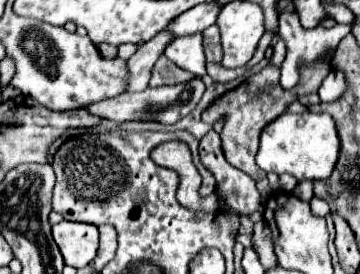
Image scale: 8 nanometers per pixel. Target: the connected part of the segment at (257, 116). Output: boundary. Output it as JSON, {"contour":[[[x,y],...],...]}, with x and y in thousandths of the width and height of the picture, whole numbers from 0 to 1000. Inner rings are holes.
{"contour":[[[872,226],[872,234],[844,234],[839,263],[833,263],[833,292],[822,307],[822,321],[811,328],[789,328],[772,299],[772,248],[744,234],[739,248],[728,248],[717,270],[700,270],[672,314],[661,314],[656,328],[622,343],[611,365],[600,365],[578,401],[567,401],[561,431],[567,438],[611,438],[622,431],[622,467],[611,482],[617,504],[617,555],[622,577],[650,606],[650,613],[672,613],[689,642],[700,642],[706,657],[728,657],[739,642],[739,628],[728,628],[717,613],[717,599],[706,591],[711,555],[717,555],[717,504],[728,467],[756,445],[761,431],[772,431],[772,416],[789,416],[800,380],[828,365],[844,343],[867,343],[889,321],[894,292],[906,285],[906,270],[917,263],[917,226]]]}

